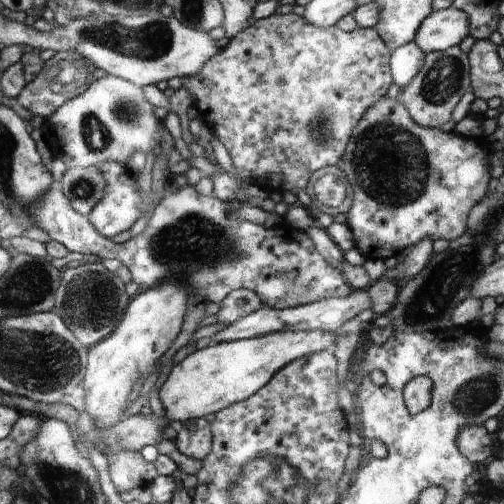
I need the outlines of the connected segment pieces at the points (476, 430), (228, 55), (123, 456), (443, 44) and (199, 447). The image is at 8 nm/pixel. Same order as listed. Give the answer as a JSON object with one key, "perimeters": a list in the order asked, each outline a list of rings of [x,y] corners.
{"perimeters":[[[[478,424],[466,426],[457,440],[459,452],[472,465],[484,463],[490,456],[494,456],[497,443],[495,435],[489,434],[484,425]]],[[[294,13],[286,15],[274,14],[262,20],[251,20],[243,30],[240,30],[239,34],[236,34],[235,38],[230,39],[230,43],[225,48],[218,49],[210,60],[204,62],[202,70],[198,70],[196,74],[181,78],[181,80],[182,87],[188,91],[193,101],[193,106],[199,112],[200,120],[220,140],[230,154],[232,164],[236,168],[236,174],[238,174],[237,176],[244,179],[245,182],[264,188],[268,192],[279,191],[281,194],[292,192],[296,195],[299,190],[306,188],[306,185],[310,182],[310,176],[314,172],[325,166],[338,164],[338,160],[342,158],[342,154],[346,150],[350,134],[352,134],[356,124],[360,122],[360,118],[366,114],[368,108],[372,108],[376,104],[376,100],[380,100],[382,96],[388,93],[393,83],[389,59],[390,51],[380,39],[375,28],[364,29],[357,27],[351,32],[345,32],[340,30],[337,25],[328,26],[328,28],[318,28],[318,26],[306,22],[303,17]]],[[[126,451],[104,454],[110,479],[118,494],[135,488],[149,489],[157,476],[156,468],[146,462],[141,452]]],[[[449,7],[432,12],[420,24],[414,42],[426,54],[459,46],[469,34],[468,16],[462,10]]],[[[190,418],[178,426],[174,444],[184,456],[202,461],[210,454],[212,434],[205,418]]]]}

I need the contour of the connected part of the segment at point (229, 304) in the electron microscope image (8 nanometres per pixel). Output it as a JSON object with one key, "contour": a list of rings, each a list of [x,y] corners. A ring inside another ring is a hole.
{"contour":[[[248,289],[232,290],[218,305],[216,324],[233,324],[263,307],[261,296]]]}

